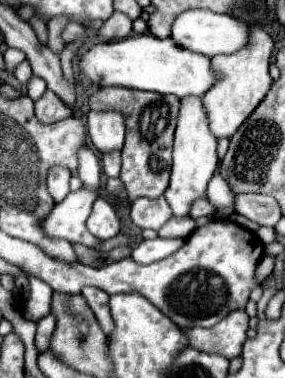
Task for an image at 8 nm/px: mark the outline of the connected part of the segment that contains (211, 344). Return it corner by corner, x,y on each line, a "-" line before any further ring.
236,309
226,315
218,325
210,329
186,329
184,333
190,339
190,347
206,353
226,355
228,359
238,357
246,341
248,315
244,309

